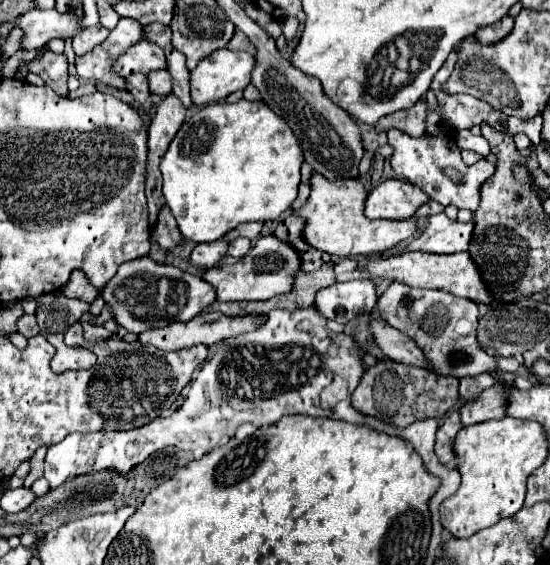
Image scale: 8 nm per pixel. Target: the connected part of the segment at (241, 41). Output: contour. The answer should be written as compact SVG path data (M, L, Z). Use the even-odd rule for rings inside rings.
M235 30L235 36L231 38L231 42L227 44L229 50L245 50L249 46L249 38L241 32L241 30Z

